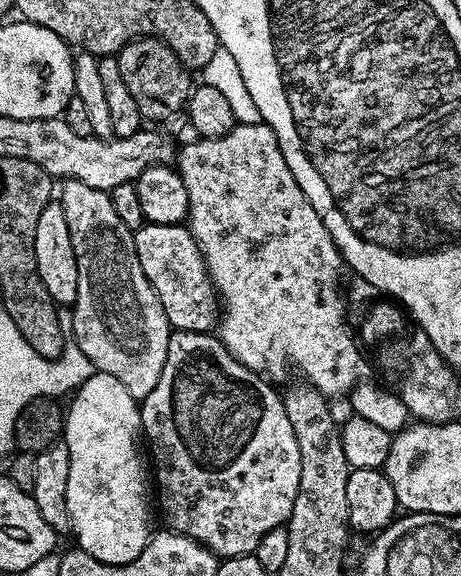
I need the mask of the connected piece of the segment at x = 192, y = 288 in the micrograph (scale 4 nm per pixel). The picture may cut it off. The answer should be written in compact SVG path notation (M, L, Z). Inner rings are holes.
M146 223L133 232L135 253L147 281L155 289L167 313L167 321L173 331L208 332L214 326L215 291L205 270L205 259L197 247L188 226L176 223Z

